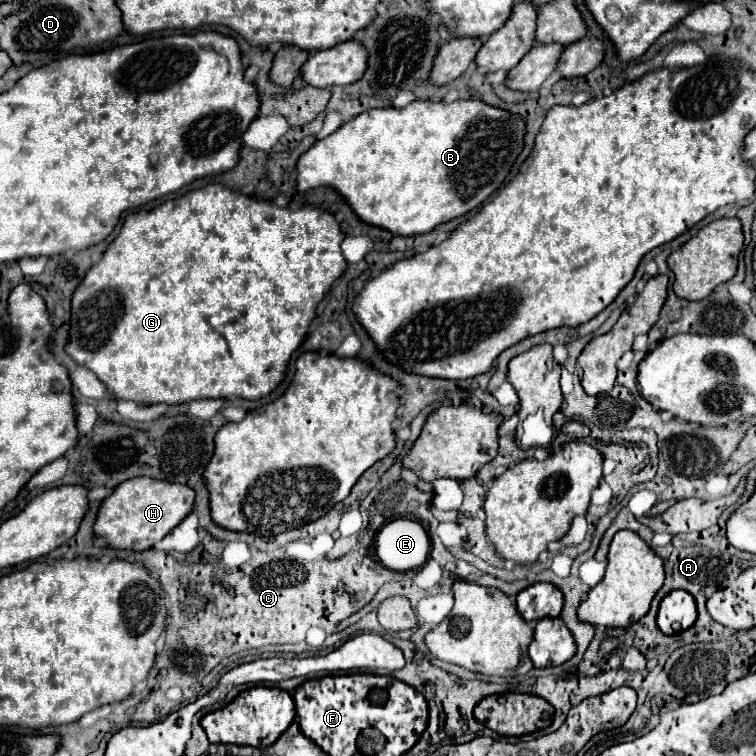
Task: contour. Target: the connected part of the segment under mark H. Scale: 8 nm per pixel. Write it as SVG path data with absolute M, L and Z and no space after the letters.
M134 477L120 483L114 493L102 501L94 533L98 537L106 537L108 545L114 549L150 549L192 513L194 499L196 493L186 485L156 481L152 477Z

